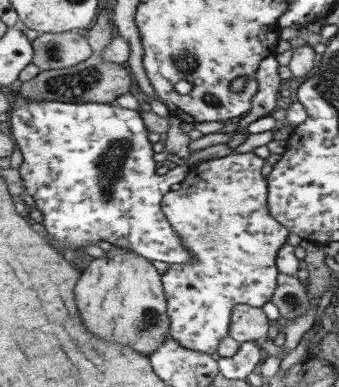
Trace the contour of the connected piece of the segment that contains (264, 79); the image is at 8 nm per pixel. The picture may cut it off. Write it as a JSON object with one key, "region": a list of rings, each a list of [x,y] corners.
{"region":[[[274,55],[264,57],[255,70],[254,79],[258,83],[257,91],[250,99],[249,111],[238,121],[238,127],[245,130],[251,121],[267,116],[275,109],[275,101],[279,99],[279,65]]]}

